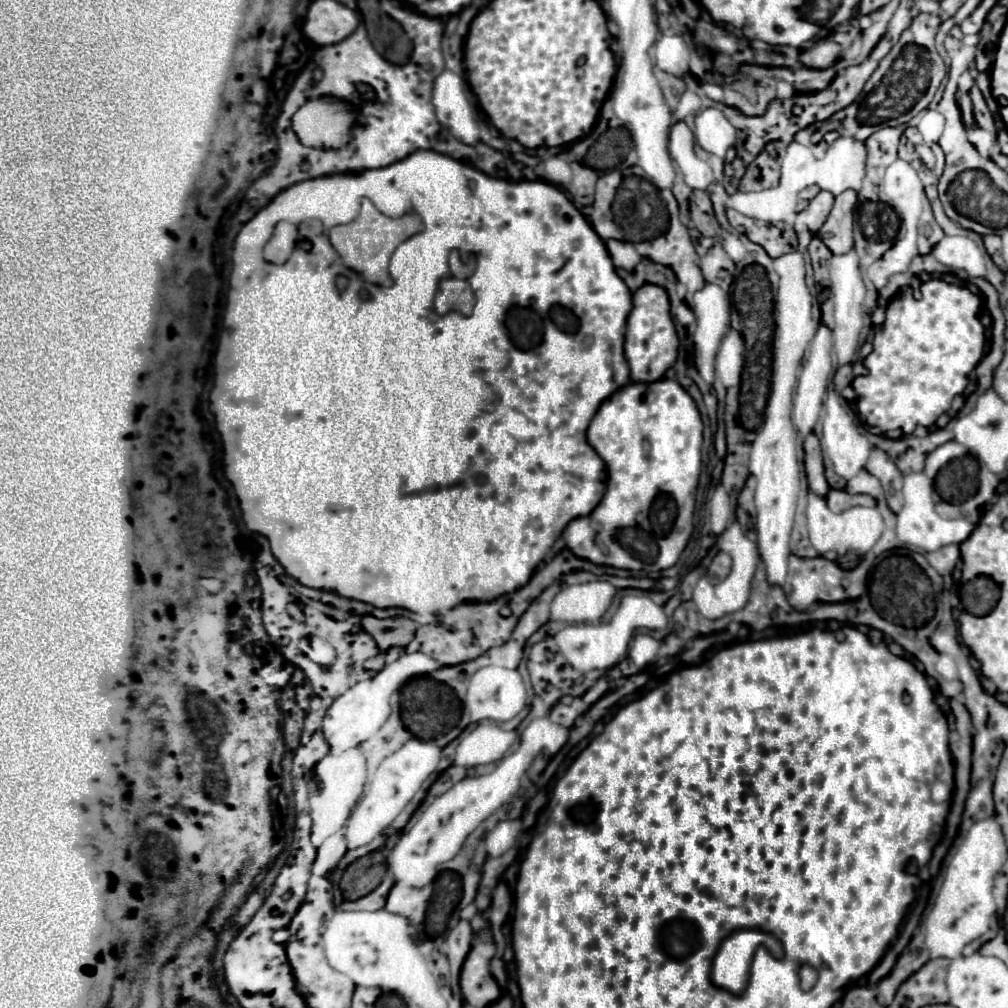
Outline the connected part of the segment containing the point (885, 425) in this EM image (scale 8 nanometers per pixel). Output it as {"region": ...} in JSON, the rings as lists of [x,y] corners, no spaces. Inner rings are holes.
{"region":[[[930,279],[922,283],[920,295],[916,297],[912,287],[902,287],[886,307],[886,321],[876,327],[874,349],[864,359],[866,375],[860,375],[852,381],[856,391],[858,413],[870,425],[882,433],[902,429],[912,433],[918,425],[932,427],[936,419],[946,413],[952,405],[952,399],[964,393],[970,373],[984,355],[984,325],[978,319],[980,297],[968,291],[966,287],[946,283],[942,279]]]}

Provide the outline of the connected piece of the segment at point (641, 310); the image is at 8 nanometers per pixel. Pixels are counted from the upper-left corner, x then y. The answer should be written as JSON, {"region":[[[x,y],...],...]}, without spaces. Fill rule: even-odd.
{"region":[[[652,283],[642,285],[634,293],[634,307],[628,315],[626,329],[626,361],[630,365],[632,381],[658,381],[664,377],[666,369],[674,365],[678,351],[678,337],[674,329],[674,321],[670,317],[670,301],[668,293]]]}

